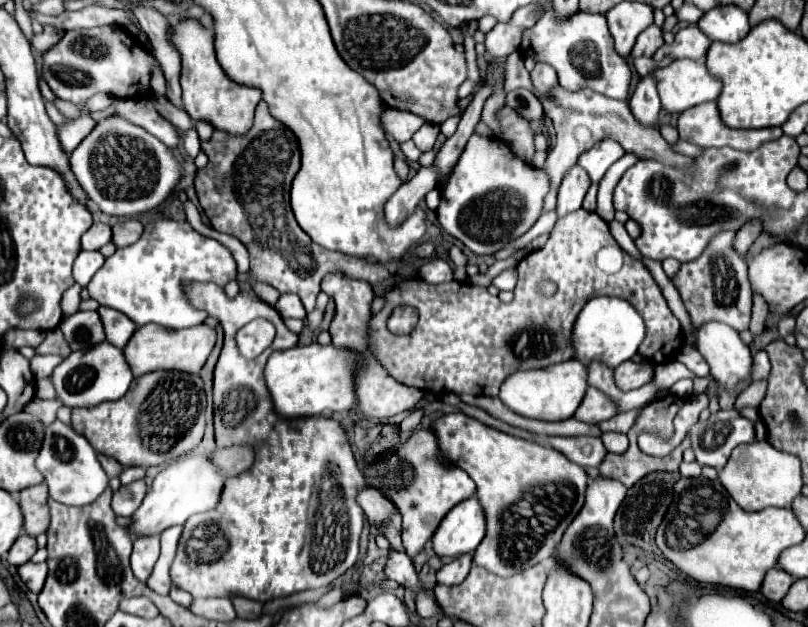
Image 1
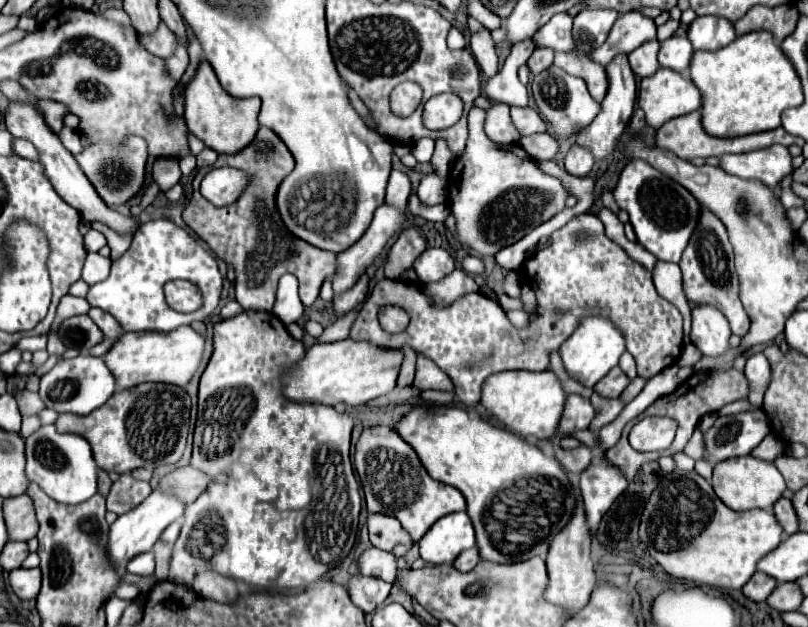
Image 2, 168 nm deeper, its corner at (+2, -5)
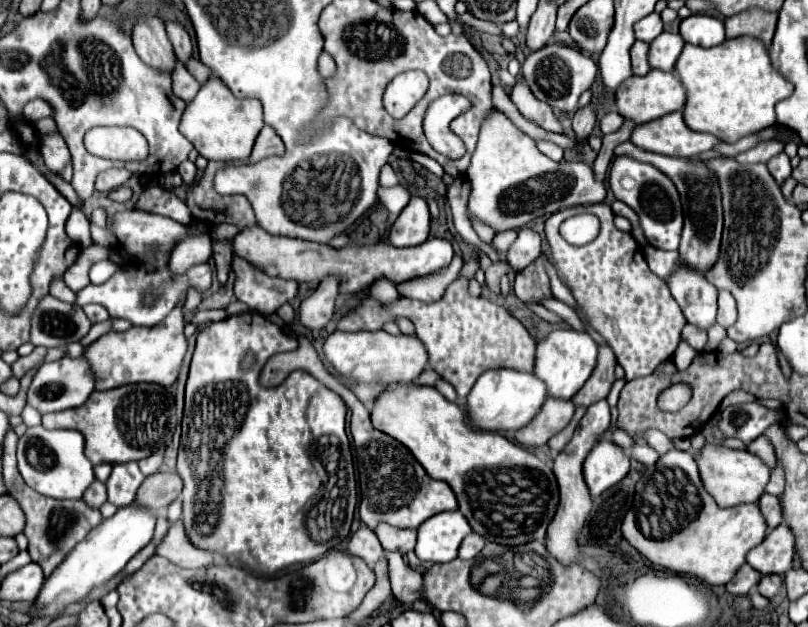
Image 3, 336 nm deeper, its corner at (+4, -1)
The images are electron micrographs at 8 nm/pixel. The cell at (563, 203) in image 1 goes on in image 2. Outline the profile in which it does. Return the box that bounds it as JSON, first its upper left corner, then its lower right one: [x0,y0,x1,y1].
[565,145,593,175]

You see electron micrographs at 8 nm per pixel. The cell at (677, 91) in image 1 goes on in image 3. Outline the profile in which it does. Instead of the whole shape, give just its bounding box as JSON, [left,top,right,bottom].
[615,69,687,125]

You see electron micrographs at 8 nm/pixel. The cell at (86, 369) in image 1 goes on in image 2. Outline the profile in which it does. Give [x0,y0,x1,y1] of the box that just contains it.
[39,357,115,415]

